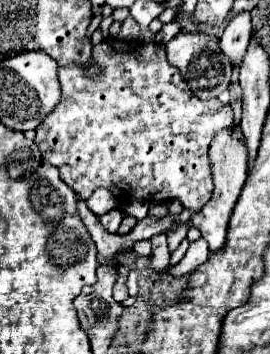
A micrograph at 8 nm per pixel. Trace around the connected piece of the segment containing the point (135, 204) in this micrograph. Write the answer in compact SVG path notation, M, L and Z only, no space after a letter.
M130 201L130 203L126 205L124 213L126 213L126 215L132 215L132 217L136 217L136 219L140 221L140 219L144 219L144 217L148 215L148 205L142 203L142 201Z

